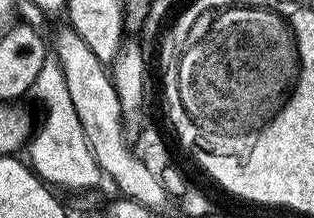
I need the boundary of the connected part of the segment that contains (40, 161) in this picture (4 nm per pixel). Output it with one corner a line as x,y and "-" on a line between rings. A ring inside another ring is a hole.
47,57
44,68
40,68
40,76
36,76
32,94
46,105
46,119
40,122
40,129
28,143
28,162
34,173
54,188
58,188
61,182
66,182
70,190
86,190
89,186
96,185
100,171
84,136
84,128
80,128
80,116
76,116
76,108
72,108
68,84
56,57
-
49,166
54,170
46,170

